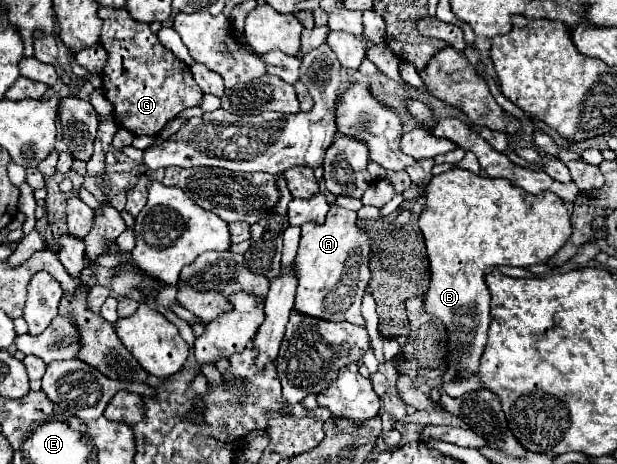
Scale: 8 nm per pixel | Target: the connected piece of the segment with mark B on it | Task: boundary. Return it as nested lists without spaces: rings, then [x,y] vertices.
[[[453,167],[437,177],[425,187],[427,205],[419,219],[419,229],[423,231],[431,281],[423,295],[423,309],[427,315],[439,317],[447,329],[447,371],[445,381],[455,381],[455,377],[473,377],[479,371],[479,359],[487,343],[489,329],[489,289],[485,285],[485,269],[499,265],[529,267],[549,261],[571,237],[571,221],[565,203],[553,195],[529,195],[519,191],[507,179],[489,179],[471,173],[469,169]]]

